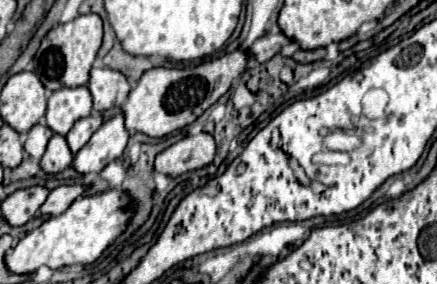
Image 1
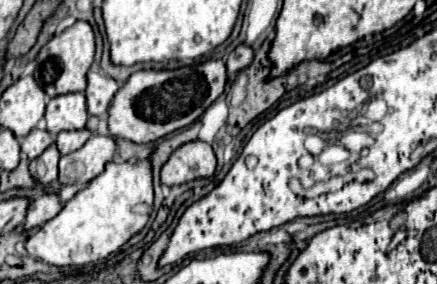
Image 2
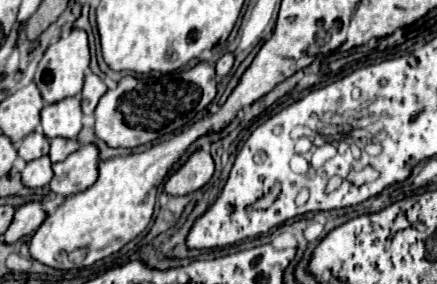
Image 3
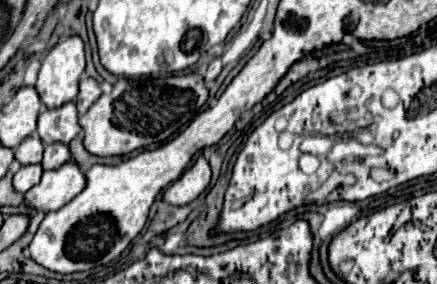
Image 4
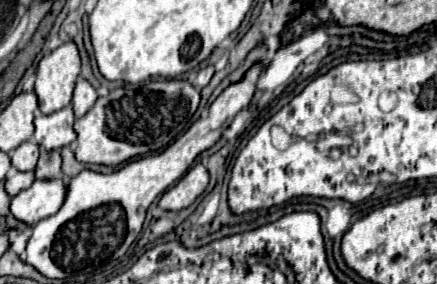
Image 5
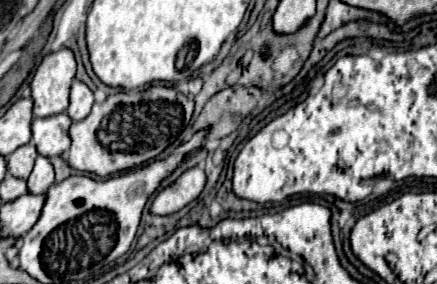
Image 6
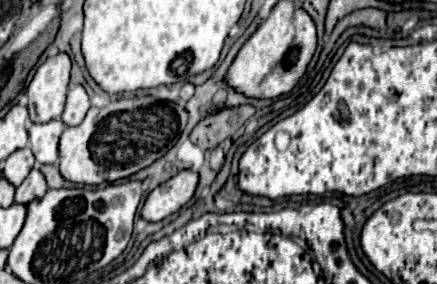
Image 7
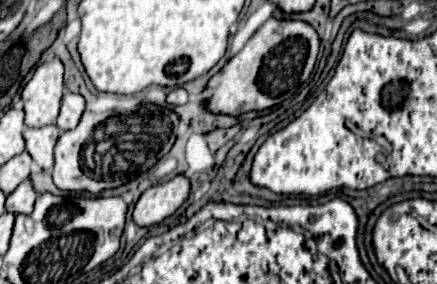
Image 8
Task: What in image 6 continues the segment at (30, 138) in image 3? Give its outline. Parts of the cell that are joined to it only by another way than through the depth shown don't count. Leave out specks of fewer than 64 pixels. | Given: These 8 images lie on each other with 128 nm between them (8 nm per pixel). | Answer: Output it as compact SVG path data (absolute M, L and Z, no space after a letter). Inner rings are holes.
M32 142L16 148L8 156L8 172L12 176L18 176L18 178L28 178L30 172L32 172L32 168L34 168L36 156L38 156L38 152L36 152L36 146Z

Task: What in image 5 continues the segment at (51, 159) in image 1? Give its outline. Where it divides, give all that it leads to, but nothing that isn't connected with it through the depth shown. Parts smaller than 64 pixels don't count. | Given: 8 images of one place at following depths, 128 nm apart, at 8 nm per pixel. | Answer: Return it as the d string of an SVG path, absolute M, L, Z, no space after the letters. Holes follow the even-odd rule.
M20 170L10 172L8 178L6 178L6 192L8 192L10 196L16 196L18 192L30 188L34 180L36 180L36 178L34 178L34 172L20 172Z

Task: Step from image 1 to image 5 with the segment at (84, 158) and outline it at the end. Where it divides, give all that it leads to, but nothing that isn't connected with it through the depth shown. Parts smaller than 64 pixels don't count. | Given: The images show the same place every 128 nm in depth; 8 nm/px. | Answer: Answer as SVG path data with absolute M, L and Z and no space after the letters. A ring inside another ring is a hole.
M64 178L34 180L34 184L28 190L12 198L10 212L18 220L32 226L38 220L56 214L60 210L60 204L64 204L66 194L68 194L68 184L64 182Z

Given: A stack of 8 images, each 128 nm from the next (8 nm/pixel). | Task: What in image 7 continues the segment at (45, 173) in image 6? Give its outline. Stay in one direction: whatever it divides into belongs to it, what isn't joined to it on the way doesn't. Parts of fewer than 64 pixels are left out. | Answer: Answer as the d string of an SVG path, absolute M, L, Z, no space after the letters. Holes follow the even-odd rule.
M32 168L32 172L26 176L26 180L16 188L16 202L18 204L28 204L36 198L42 198L48 190L48 184L46 184L46 178L44 174L40 172L40 168Z

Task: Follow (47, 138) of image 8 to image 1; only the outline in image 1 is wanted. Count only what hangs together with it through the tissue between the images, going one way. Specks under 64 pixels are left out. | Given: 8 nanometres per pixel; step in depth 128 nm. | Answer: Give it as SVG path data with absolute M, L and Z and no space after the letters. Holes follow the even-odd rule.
M86 86L78 88L60 88L52 92L48 98L46 122L48 128L56 134L66 136L76 120L88 116L92 112L92 94Z

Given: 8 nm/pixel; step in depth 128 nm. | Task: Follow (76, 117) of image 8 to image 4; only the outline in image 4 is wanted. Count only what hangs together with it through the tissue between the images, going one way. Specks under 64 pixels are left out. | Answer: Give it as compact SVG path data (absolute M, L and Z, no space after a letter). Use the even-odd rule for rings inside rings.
M82 76L82 80L80 80L80 92L78 92L78 98L76 98L78 114L82 116L100 98L100 94L102 94L100 84L94 78L90 78L90 76Z

